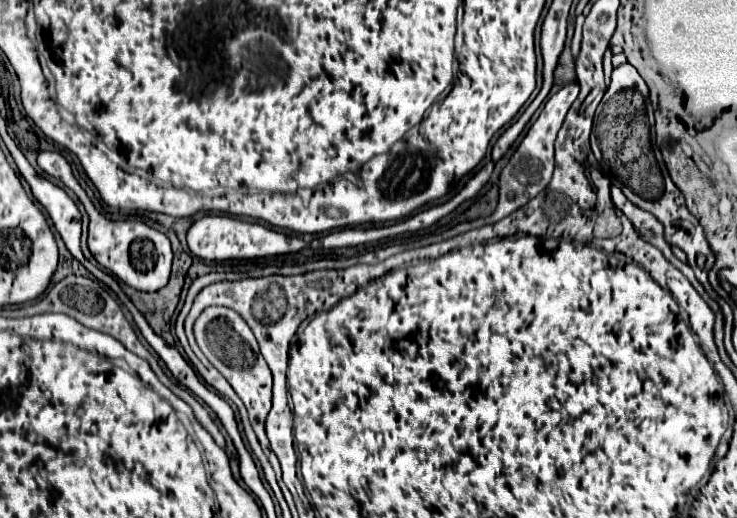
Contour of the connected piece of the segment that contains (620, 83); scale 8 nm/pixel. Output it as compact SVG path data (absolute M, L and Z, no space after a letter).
M623 63L619 67L613 69L613 75L611 75L611 85L601 101L601 105L609 105L609 99L613 99L613 95L617 95L619 91L625 91L625 89L635 89L641 93L643 101L647 101L649 97L649 87L647 83L641 79L641 75L637 73L637 69L631 65L631 63Z

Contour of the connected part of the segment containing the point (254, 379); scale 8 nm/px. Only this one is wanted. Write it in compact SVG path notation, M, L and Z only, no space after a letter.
M207 307L195 321L195 327L193 327L193 333L195 333L195 339L201 347L201 351L205 353L205 357L215 365L215 369L219 369L219 373L229 381L229 385L233 387L233 391L239 395L239 399L245 403L247 411L249 411L249 421L253 425L253 431L263 447L263 453L267 455L275 475L277 475L277 481L281 483L281 469L279 469L279 461L277 457L271 453L269 449L269 441L265 437L265 429L263 429L263 423L265 423L265 417L271 409L271 371L265 363L265 359L261 357L259 353L259 345L257 345L257 339L253 335L253 331L249 329L249 325L245 323L245 319L229 309L229 307Z

